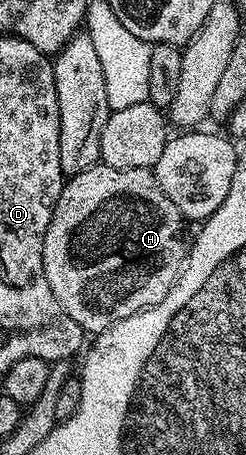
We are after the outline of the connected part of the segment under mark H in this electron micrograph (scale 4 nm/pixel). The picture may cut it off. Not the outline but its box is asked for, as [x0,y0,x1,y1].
[43,163,189,335]

